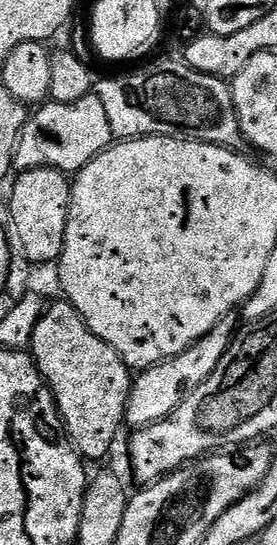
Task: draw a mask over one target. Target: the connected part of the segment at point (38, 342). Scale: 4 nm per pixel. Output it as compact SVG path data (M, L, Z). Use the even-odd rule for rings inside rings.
M64 299L50 304L35 323L31 356L53 393L65 436L73 442L74 449L89 463L107 456L117 432L123 429L125 404L133 385L129 366L89 330L85 320L73 310L73 304Z

